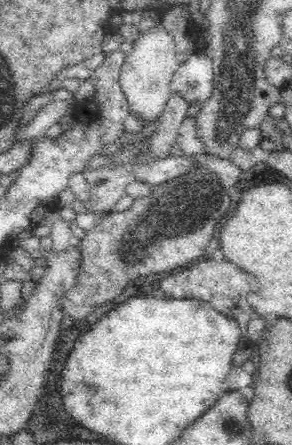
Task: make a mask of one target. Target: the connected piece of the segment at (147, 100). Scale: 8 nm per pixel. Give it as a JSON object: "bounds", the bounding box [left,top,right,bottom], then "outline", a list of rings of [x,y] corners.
{"bounds":[118,25,177,127],"outline":[[[159,25],[153,27],[134,42],[133,51],[125,59],[118,75],[118,82],[127,102],[128,113],[135,117],[139,127],[151,127],[161,117],[171,95],[169,91],[172,71],[177,67],[173,36]]]}

